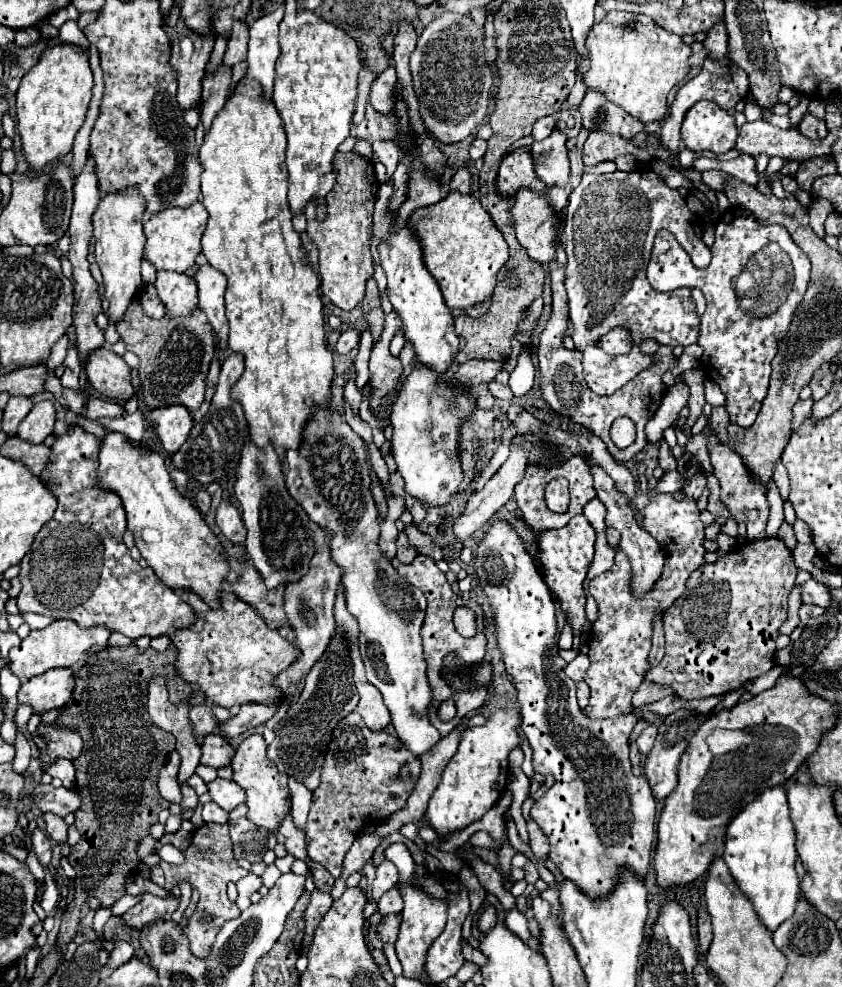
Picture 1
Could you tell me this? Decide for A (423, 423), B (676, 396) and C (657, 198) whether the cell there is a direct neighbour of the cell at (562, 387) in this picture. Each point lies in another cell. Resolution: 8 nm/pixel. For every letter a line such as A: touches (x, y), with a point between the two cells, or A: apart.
A: apart
B: touches (652, 416)
C: touches (619, 387)

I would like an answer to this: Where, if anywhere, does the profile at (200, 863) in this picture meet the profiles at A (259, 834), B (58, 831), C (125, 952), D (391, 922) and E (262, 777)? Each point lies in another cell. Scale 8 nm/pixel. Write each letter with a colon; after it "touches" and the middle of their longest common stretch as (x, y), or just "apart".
A: touches (231, 842)
B: apart
C: apart
D: apart
E: apart

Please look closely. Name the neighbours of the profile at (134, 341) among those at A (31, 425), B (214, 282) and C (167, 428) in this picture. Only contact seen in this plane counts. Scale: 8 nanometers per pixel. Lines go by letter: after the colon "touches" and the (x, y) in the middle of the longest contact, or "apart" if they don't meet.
A: apart
B: touches (207, 320)
C: touches (173, 405)

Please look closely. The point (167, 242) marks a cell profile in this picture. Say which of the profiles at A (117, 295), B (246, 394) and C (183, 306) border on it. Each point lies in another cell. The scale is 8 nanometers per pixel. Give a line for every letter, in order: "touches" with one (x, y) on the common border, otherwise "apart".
A: touches (144, 234)
B: touches (206, 222)
C: touches (171, 270)

